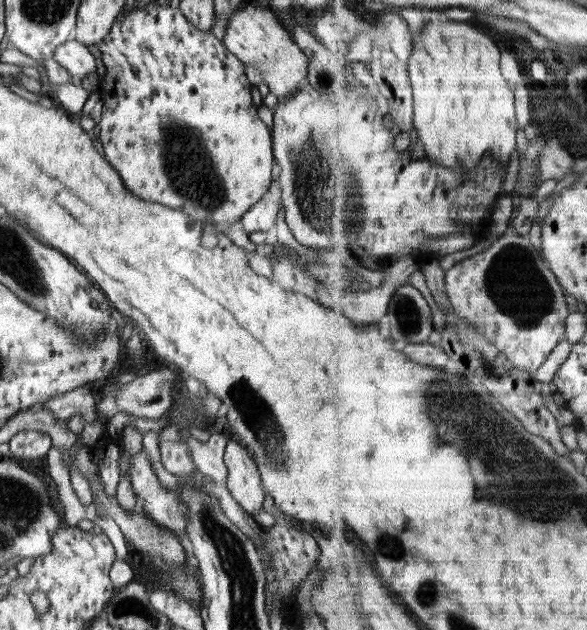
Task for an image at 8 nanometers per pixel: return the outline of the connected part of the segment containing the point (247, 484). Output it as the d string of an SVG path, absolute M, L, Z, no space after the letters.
M237 442L227 443L225 465L228 469L227 481L234 500L249 514L256 517L262 510L265 495L258 467L249 450Z

